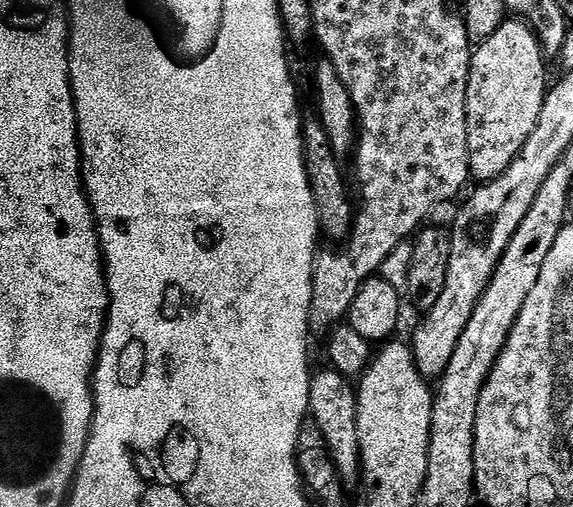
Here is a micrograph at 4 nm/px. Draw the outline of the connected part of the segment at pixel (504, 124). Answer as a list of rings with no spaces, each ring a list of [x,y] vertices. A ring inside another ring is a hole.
[[[515,18],[505,19],[489,40],[473,51],[466,90],[468,170],[473,181],[491,182],[498,179],[519,158],[526,142],[534,134],[534,128],[538,126],[538,114],[542,114],[544,97],[550,88],[550,80],[544,77],[544,63],[546,57],[536,35],[531,28]]]

